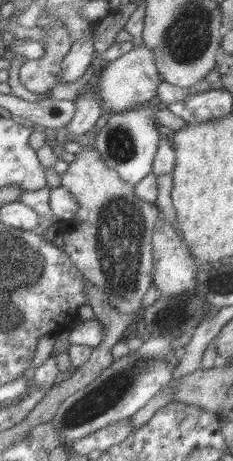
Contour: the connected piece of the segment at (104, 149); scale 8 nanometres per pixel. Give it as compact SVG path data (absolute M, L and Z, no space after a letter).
M149 101L142 102L126 112L111 113L108 122L96 134L95 150L99 151L100 159L103 159L103 162L112 170L115 170L124 183L136 185L153 172L153 161L157 154L158 143L160 143L159 123L156 120L155 111Z

